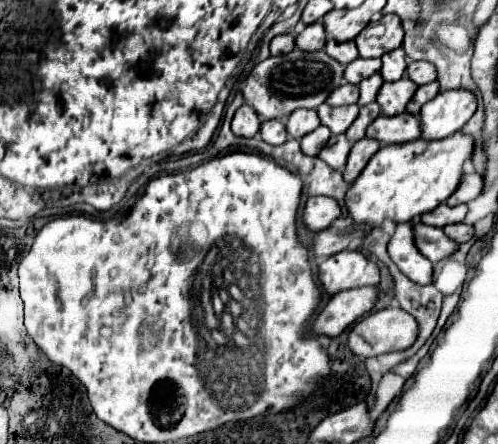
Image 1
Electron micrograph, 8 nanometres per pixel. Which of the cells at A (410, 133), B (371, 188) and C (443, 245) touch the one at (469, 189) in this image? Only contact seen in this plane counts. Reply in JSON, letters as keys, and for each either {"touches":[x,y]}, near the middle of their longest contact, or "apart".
{"A":"apart","B":{"touches":[455,189]},"C":"apart"}

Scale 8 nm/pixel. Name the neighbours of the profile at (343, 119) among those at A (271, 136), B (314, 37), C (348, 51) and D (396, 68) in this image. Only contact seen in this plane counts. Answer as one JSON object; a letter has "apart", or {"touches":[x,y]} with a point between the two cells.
{"A":"apart","B":"apart","C":"apart","D":"apart"}

